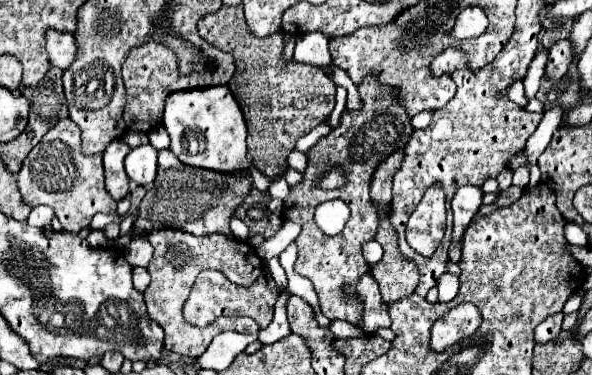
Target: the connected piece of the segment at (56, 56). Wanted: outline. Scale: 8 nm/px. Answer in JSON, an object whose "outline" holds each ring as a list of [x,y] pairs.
{"outline":[[[49,28],[45,32],[45,50],[49,54],[49,62],[61,70],[69,68],[69,64],[75,58],[75,40],[69,32],[59,32],[55,28]]]}

